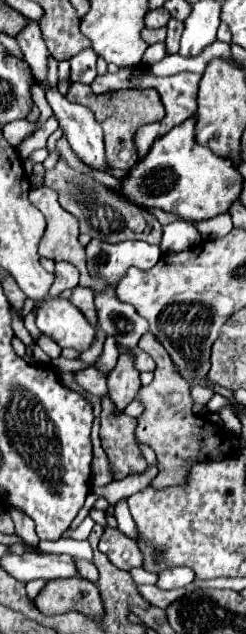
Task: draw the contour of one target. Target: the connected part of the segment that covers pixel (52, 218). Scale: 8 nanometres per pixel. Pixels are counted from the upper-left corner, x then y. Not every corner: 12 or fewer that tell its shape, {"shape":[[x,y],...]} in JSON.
{"shape":[[46,186],[30,202],[48,224],[40,256],[74,264],[80,286],[104,292],[106,282],[86,270],[78,222]]}

